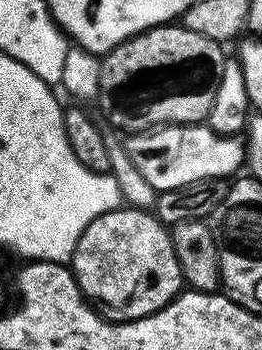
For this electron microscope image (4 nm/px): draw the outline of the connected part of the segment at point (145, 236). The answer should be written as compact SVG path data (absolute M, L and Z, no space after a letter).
M135 207L104 213L84 228L70 262L75 284L92 301L100 301L116 289L116 297L128 301L136 311L152 311L169 302L182 289L180 265L172 249L169 230Z

